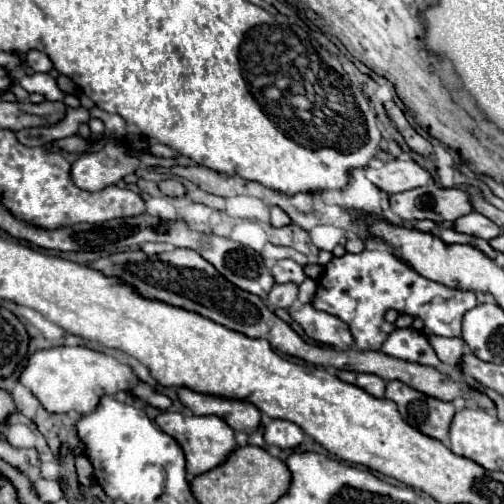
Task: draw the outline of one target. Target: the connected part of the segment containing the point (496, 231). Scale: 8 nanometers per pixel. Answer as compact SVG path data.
M467 213L467 217L459 217L459 221L455 221L453 229L457 233L473 235L473 237L479 237L485 241L501 235L501 229L495 223L491 223L487 217L483 217L481 213Z

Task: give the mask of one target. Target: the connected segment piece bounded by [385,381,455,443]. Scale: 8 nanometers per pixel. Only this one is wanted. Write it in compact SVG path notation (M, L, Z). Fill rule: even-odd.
M389 381L385 397L397 403L399 413L407 419L409 425L437 441L447 443L449 423L455 415L453 403L423 395L401 381Z

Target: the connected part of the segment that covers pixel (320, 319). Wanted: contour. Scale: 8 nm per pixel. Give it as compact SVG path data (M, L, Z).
M305 303L297 311L289 311L289 315L305 329L307 337L317 343L331 345L331 347L351 347L353 337L349 327L339 321L339 317L331 317L329 313L317 311L311 303Z

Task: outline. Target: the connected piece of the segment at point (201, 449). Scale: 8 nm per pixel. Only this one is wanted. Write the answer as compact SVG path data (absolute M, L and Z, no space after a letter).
M165 411L165 413L155 417L155 423L167 435L175 437L175 441L183 449L185 461L187 461L187 477L189 479L209 471L213 467L217 467L237 447L233 429L219 417L197 417L197 415L183 415L183 413L175 413L175 411Z

